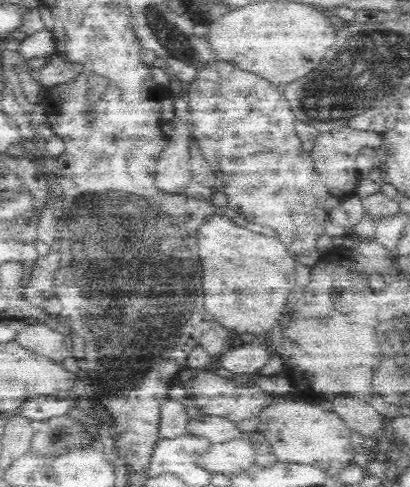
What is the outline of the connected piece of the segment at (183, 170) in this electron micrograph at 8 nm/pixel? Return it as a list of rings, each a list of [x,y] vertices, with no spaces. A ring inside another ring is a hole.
[[[176,120],[171,124],[172,134],[168,136],[168,146],[164,150],[154,173],[156,191],[162,194],[186,195],[191,182],[191,167],[188,145],[191,127],[189,122]]]

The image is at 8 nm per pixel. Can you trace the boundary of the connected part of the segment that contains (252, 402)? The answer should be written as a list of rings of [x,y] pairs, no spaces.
[[[211,369],[195,371],[193,380],[187,386],[188,399],[192,404],[206,416],[219,416],[232,422],[243,437],[257,431],[257,414],[268,404],[272,404],[272,396],[259,385],[246,387],[236,385],[223,373]]]

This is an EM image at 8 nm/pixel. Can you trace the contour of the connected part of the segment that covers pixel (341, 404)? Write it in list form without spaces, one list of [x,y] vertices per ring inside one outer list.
[[[344,395],[332,397],[330,400],[334,412],[346,423],[349,430],[365,437],[376,436],[382,432],[382,424],[386,418],[365,400]]]

